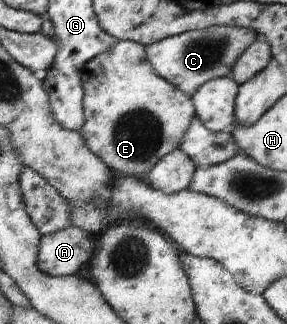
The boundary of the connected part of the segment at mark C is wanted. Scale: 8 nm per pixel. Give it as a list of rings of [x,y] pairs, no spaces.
[[[211,25],[204,29],[170,36],[144,47],[147,60],[152,64],[155,74],[192,97],[208,80],[231,76],[232,66],[237,59],[259,37],[255,30],[247,27]]]

